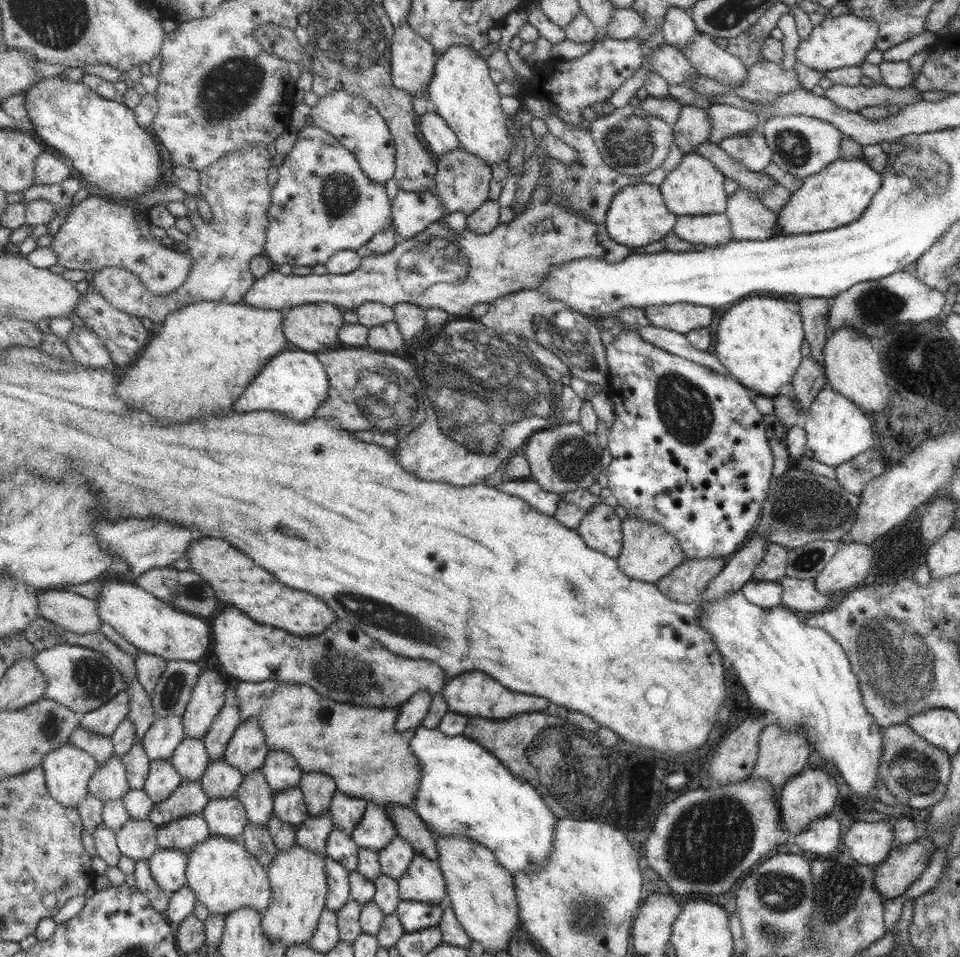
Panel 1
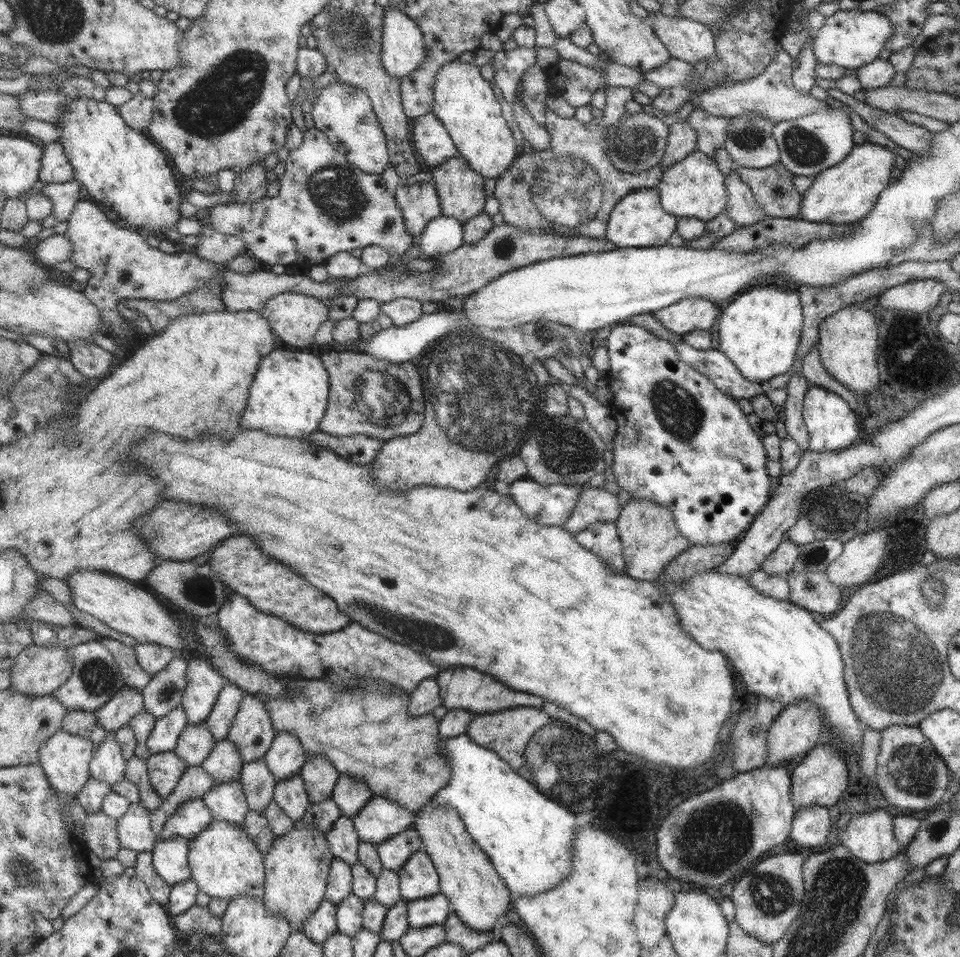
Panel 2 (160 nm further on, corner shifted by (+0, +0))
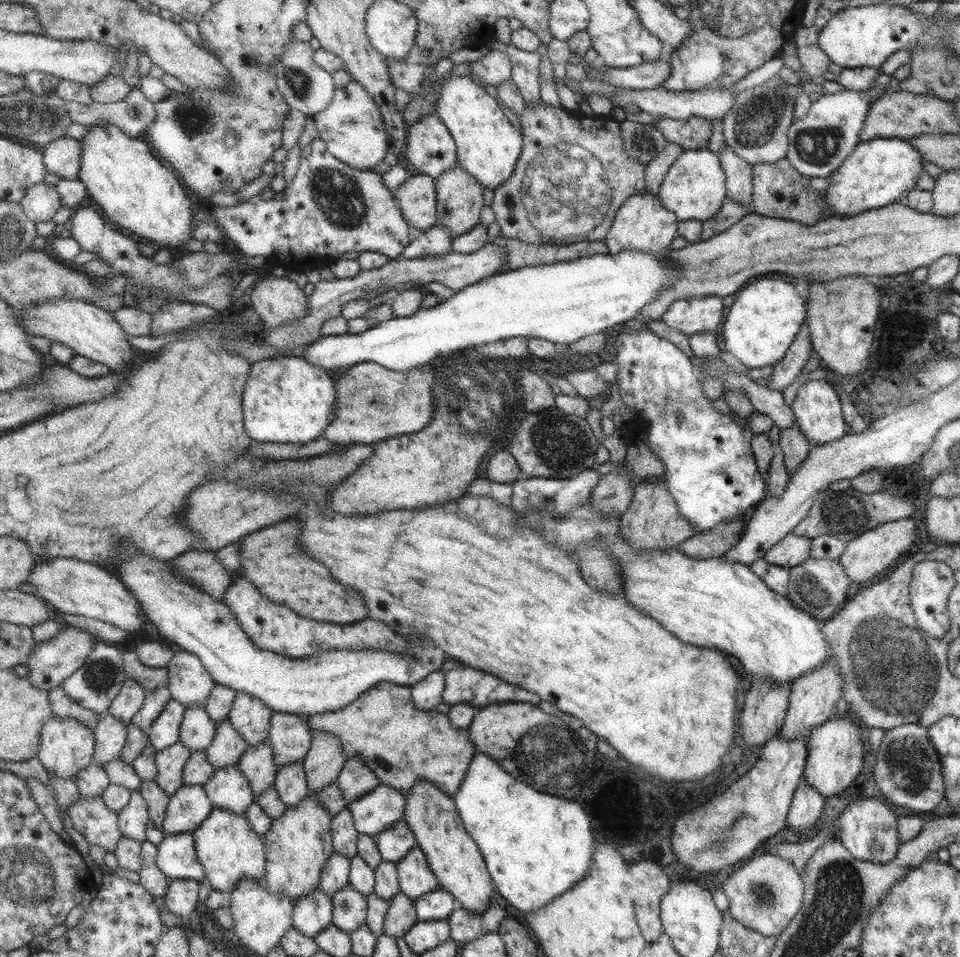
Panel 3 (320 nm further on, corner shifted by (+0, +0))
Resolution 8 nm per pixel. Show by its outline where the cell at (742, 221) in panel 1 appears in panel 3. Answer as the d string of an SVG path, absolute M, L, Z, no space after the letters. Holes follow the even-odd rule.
M727 144L719 150L718 159L726 172L727 196L752 212L752 166Z

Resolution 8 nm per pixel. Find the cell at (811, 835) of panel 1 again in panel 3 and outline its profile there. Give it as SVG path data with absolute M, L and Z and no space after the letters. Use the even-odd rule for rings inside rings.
M805 781L798 784L791 800L786 821L795 832L813 832L812 826L817 821L823 808L824 797L815 792Z

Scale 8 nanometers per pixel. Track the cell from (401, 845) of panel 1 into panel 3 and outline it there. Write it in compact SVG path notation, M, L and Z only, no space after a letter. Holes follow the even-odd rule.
M405 818L396 822L390 829L375 835L377 846L385 862L399 863L414 846L419 845L416 834Z

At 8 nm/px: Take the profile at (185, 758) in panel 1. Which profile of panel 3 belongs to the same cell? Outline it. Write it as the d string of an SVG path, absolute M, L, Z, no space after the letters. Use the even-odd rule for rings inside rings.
M195 703L186 707L181 728L180 742L192 752L207 750L215 740L217 727L206 707Z

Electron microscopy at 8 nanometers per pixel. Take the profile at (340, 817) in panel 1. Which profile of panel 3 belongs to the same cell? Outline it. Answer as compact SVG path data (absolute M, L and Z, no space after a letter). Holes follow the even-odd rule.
M361 758L348 760L338 778L338 786L348 804L361 800L363 796L367 796L369 792L378 788L381 783L381 779L369 770L369 766L363 764Z

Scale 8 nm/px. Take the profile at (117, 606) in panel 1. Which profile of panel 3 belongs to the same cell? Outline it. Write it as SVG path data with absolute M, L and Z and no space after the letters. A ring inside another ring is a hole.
M59 557L50 562L37 562L28 582L38 591L38 596L57 613L76 614L94 618L129 632L150 631L143 616L139 601L125 588L117 577L113 577L101 565L74 558Z

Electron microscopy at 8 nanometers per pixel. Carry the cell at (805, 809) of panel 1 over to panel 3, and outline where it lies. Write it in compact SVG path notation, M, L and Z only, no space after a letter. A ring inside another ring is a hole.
M835 713L834 715L821 726L811 730L806 740L807 757L802 781L824 798L837 794L839 790L847 788L855 780L859 770L863 768L863 756L865 756L857 726L849 718L845 718L845 715L840 717Z

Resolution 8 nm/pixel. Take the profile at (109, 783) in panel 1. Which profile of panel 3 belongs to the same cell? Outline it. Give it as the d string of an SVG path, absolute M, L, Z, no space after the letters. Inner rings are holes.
M109 713L102 716L99 726L95 728L96 752L93 764L102 766L109 764L115 758L122 758L122 752L127 745L128 726L116 716Z

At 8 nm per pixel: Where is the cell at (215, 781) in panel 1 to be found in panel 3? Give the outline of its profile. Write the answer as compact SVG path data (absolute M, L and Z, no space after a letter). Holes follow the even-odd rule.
M226 717L219 722L215 740L206 750L207 760L216 770L221 770L225 766L240 763L247 750L247 742L241 738L237 728L232 726L230 717Z

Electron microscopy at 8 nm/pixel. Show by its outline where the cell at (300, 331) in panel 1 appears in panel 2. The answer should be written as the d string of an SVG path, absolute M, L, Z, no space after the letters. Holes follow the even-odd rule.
M285 292L267 300L265 308L261 311L263 317L271 323L271 329L276 336L290 349L308 350L313 347L313 338L319 332L321 324L329 320L329 304L319 297Z

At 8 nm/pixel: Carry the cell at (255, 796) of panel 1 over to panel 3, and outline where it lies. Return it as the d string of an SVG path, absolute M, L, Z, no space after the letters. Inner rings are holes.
M269 742L249 746L239 764L241 772L250 780L250 786L257 798L275 784L278 768Z

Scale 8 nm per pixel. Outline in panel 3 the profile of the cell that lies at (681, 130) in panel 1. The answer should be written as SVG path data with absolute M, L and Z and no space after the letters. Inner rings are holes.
M667 142L658 156L645 163L643 192L657 196L663 177L682 152L683 148L672 142Z

